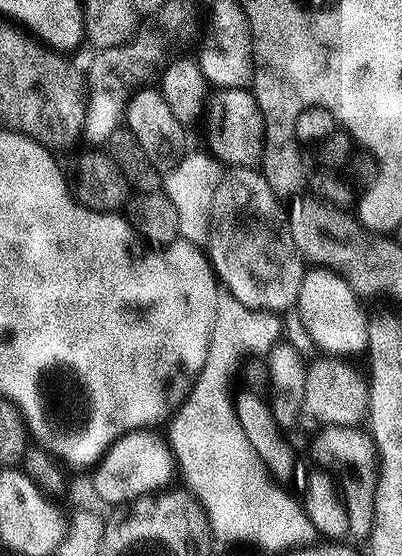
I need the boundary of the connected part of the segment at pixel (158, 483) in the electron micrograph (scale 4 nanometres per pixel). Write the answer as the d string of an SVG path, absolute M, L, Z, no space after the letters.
M152 429L131 431L115 443L91 472L92 487L104 503L127 505L134 499L163 492L169 486L172 474L176 475L178 463L173 449L163 434L155 435Z

